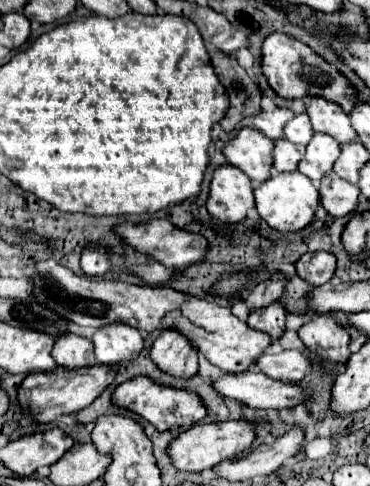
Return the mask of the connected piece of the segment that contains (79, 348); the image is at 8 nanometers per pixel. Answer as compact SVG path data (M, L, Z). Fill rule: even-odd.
M64 334L58 338L52 356L58 366L66 370L76 370L76 368L86 368L94 366L94 346L88 338L76 336L76 334Z

